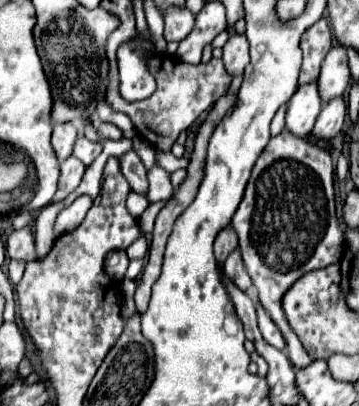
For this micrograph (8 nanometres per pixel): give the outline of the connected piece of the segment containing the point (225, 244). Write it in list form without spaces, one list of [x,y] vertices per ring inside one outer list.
[[[226,227],[226,229],[222,229],[222,233],[218,233],[216,243],[214,243],[214,253],[216,253],[216,259],[220,265],[236,249],[236,245],[238,245],[238,237],[236,237],[232,227]]]

